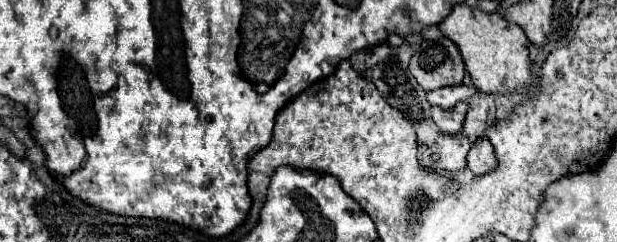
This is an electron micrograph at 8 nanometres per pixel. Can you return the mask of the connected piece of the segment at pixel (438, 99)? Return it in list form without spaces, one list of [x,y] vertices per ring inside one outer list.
[[[458,85],[458,87],[442,87],[442,89],[436,89],[436,91],[430,91],[430,93],[426,95],[426,99],[428,99],[428,103],[430,103],[432,107],[452,109],[456,103],[468,101],[474,93],[476,93],[474,87]]]

